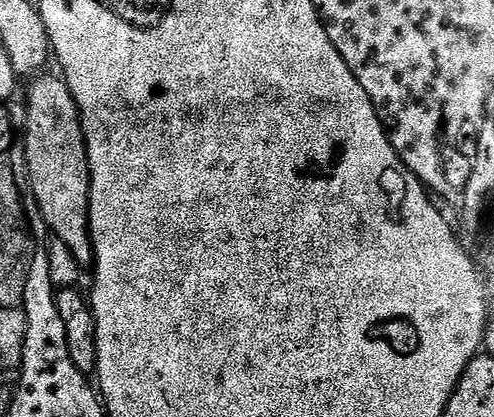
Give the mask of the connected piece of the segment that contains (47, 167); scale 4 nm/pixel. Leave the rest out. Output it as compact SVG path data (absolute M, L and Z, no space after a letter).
M44 72L30 82L31 90L25 100L25 132L23 150L27 156L27 178L43 221L47 224L51 237L61 239L69 251L73 251L73 259L81 267L94 262L95 248L91 242L91 168L87 158L87 140L83 134L83 117L79 113L77 103L69 91L62 76Z

